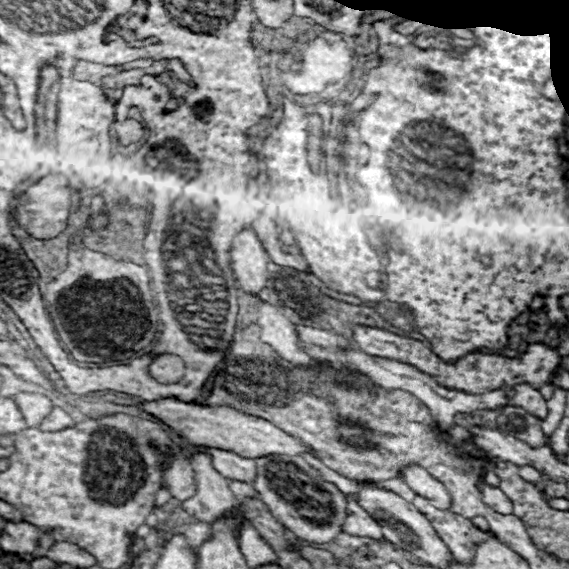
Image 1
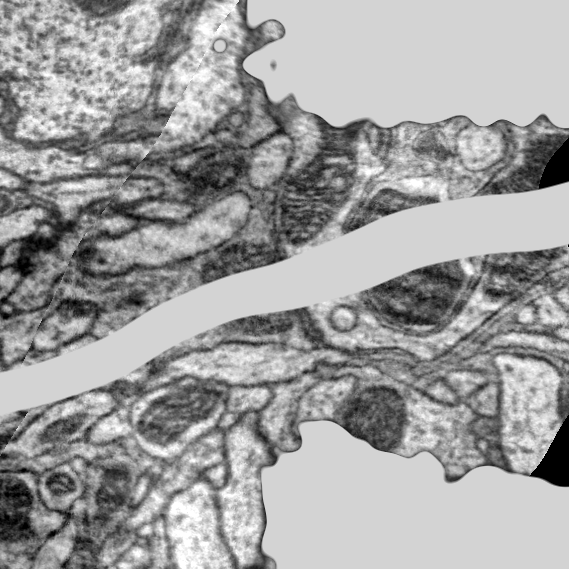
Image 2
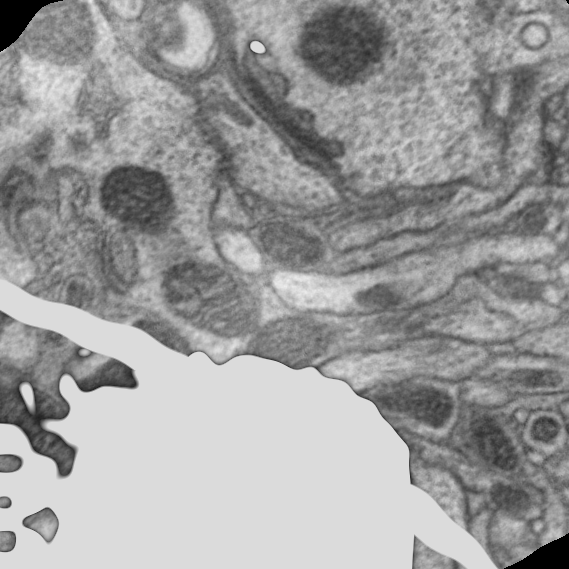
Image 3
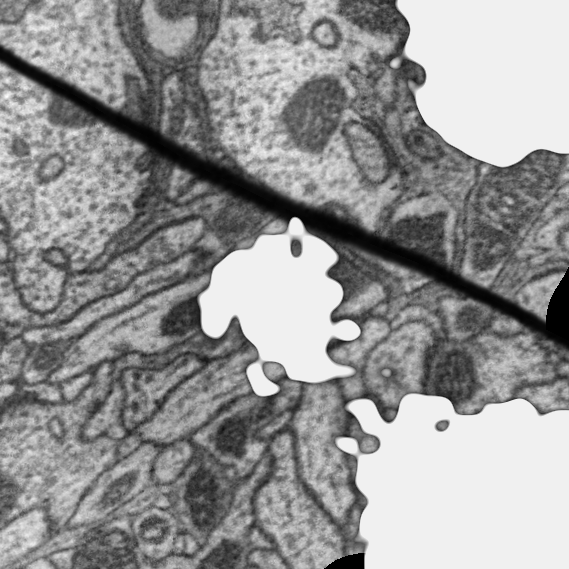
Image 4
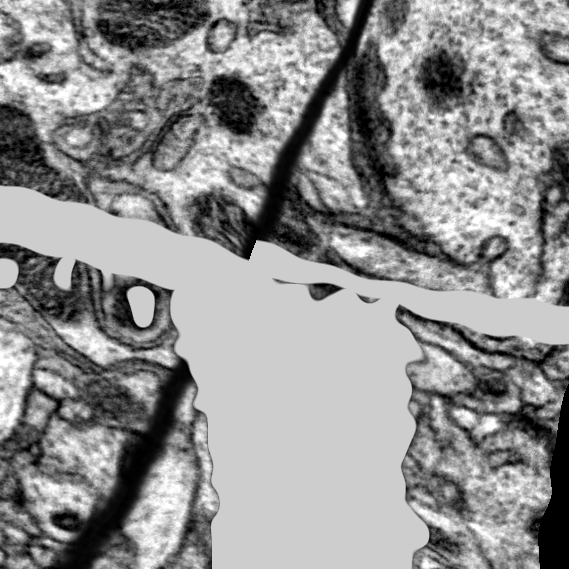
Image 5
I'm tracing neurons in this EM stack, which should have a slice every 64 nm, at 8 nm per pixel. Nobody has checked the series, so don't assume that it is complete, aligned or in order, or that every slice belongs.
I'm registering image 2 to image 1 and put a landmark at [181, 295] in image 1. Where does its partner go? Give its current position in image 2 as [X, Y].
[329, 198]

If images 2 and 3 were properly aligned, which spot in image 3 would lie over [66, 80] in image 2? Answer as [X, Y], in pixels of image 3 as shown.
[425, 120]

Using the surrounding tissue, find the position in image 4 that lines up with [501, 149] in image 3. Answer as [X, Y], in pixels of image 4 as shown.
[24, 285]

